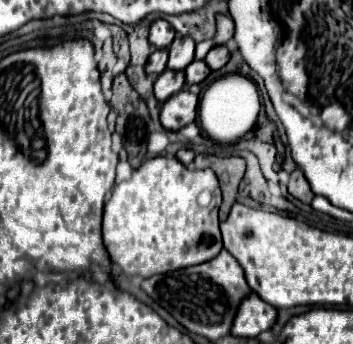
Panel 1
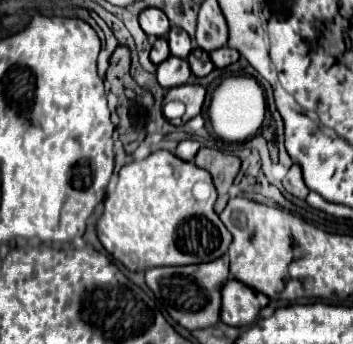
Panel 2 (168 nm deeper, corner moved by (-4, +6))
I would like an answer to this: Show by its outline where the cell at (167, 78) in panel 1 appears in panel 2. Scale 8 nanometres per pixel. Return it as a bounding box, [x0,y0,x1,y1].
[156,56,192,90]

